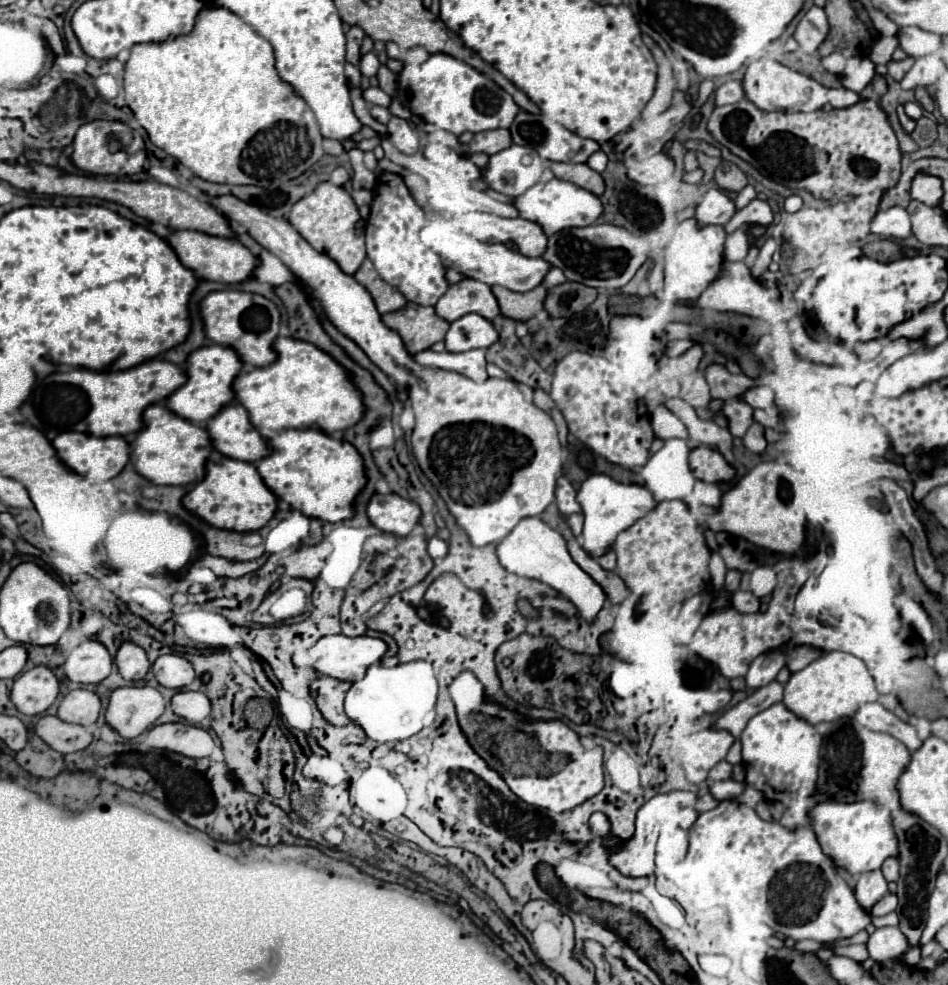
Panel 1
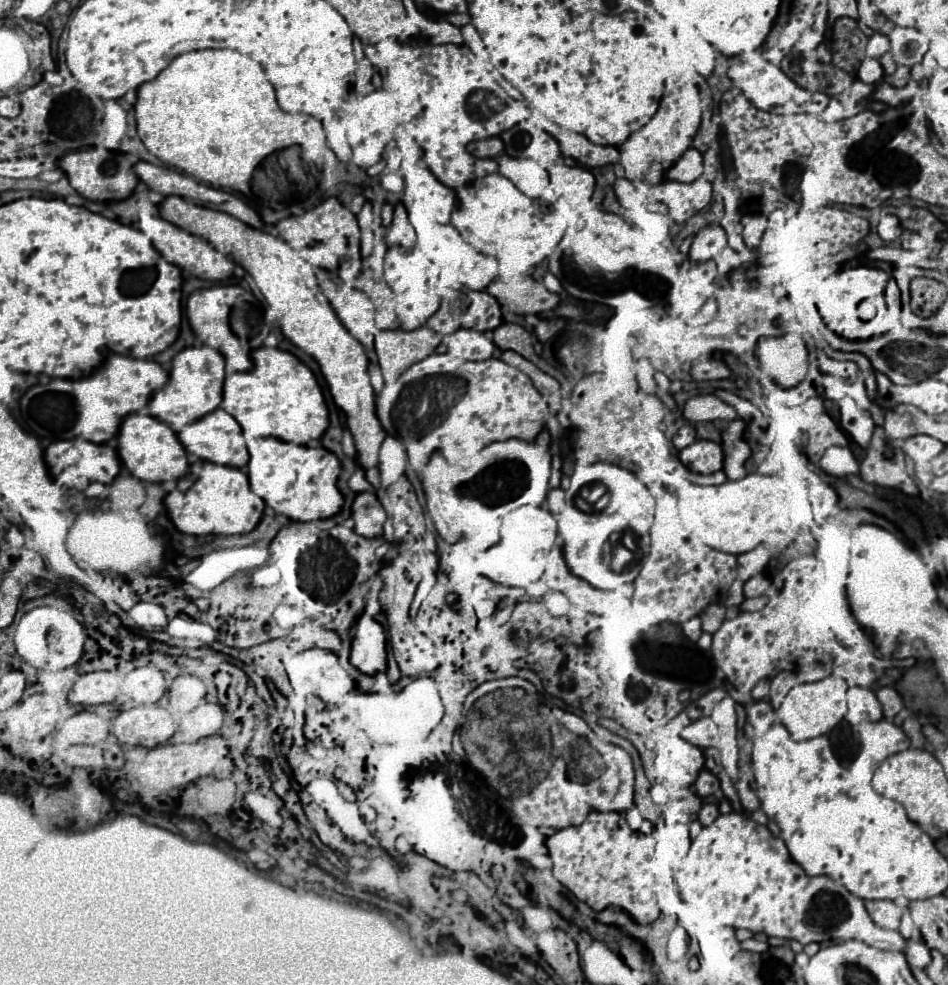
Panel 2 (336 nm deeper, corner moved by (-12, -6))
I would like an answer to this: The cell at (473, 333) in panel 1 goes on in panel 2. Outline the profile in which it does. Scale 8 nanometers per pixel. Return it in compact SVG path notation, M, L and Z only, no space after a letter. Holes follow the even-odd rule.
M462 328L448 336L448 352L460 360L488 360L494 348L494 342L478 330Z

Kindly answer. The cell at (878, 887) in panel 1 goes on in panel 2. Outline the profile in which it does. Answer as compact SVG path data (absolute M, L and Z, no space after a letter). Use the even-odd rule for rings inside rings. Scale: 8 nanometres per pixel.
M866 900L866 910L878 926L888 930L896 930L904 914L904 910L892 900Z

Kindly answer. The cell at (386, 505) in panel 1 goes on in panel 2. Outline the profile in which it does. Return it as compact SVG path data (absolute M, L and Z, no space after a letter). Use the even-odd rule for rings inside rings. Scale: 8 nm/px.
M362 492L356 496L352 506L352 520L354 520L354 530L360 536L366 538L382 536L382 524L386 522L386 518L388 518L386 510L372 492Z

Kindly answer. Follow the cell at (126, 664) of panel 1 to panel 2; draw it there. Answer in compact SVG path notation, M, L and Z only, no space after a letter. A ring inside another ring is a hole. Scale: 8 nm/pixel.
M144 666L126 676L124 690L136 704L156 704L166 690L166 678L158 668Z

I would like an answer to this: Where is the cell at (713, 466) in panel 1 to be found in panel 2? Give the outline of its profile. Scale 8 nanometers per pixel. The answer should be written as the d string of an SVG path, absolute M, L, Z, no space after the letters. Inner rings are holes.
M696 440L692 446L680 450L680 460L690 470L700 474L712 474L724 466L724 450L720 444L710 440Z

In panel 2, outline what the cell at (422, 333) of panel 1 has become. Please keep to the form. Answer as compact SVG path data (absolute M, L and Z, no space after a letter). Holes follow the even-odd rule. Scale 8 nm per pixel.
M428 326L416 330L376 330L374 346L386 384L396 382L406 368L430 356L440 340L442 336Z

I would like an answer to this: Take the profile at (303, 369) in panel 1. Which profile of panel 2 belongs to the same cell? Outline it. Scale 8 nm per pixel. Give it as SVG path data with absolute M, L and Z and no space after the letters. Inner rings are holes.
M268 346L256 348L252 352L252 358L254 358L254 368L250 372L238 372L226 376L224 400L220 406L240 422L248 438L274 436L294 444L308 444L310 440L320 440L328 428L328 408L312 370L306 364L302 364L296 356L280 348L268 348Z

